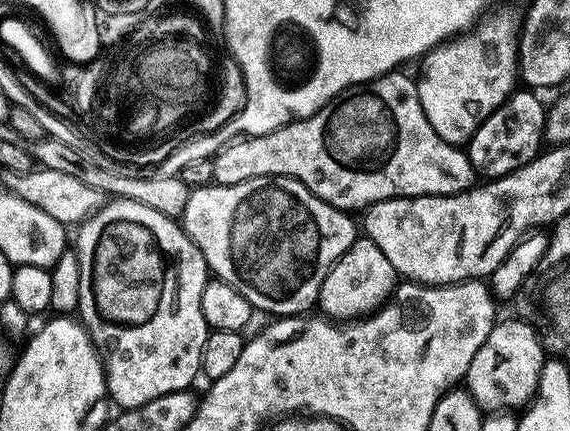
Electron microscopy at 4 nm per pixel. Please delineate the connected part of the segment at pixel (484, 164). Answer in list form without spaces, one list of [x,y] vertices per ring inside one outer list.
[[[515,91],[512,93],[487,120],[481,123],[480,127],[475,131],[473,138],[467,142],[469,162],[473,165],[474,174],[481,176],[482,173],[482,178],[485,179],[506,177],[507,174],[514,173],[519,167],[523,167],[527,163],[534,161],[537,154],[542,152],[547,112],[546,102],[541,102],[540,99],[537,98],[540,96],[538,96],[536,92],[521,92],[522,91]]]

